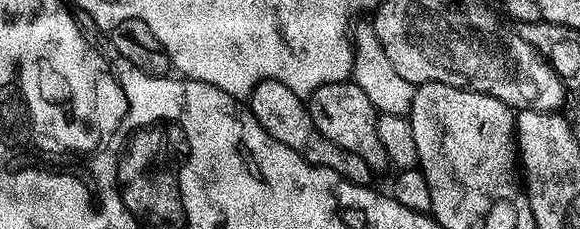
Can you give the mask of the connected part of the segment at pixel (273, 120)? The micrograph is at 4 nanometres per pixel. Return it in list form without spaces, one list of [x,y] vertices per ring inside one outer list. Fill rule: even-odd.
[[[279,81],[259,83],[250,93],[248,108],[251,115],[260,123],[260,127],[264,127],[264,131],[268,131],[268,135],[272,135],[272,139],[280,139],[280,143],[284,143],[284,147],[292,147],[292,151],[296,151],[296,155],[300,155],[309,165],[328,167],[341,177],[348,178],[354,185],[373,186],[375,184],[375,170],[370,169],[368,163],[364,163],[364,159],[360,159],[360,155],[356,155],[352,151],[344,151],[344,147],[324,139],[324,135],[320,135],[316,123],[312,123],[312,115],[307,102],[292,91],[288,91],[288,87],[284,87],[284,83]]]

